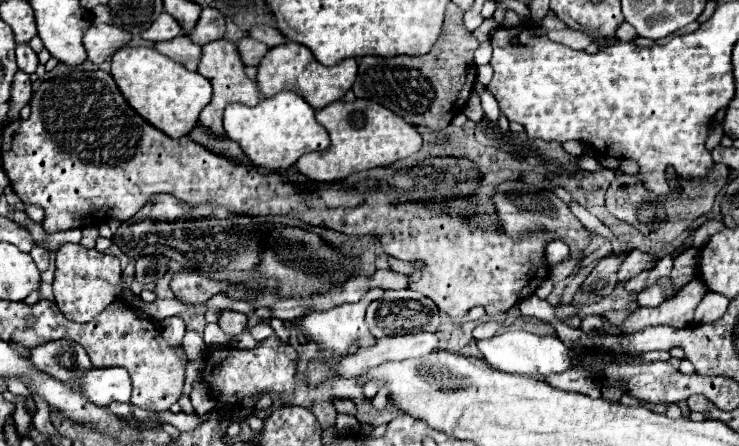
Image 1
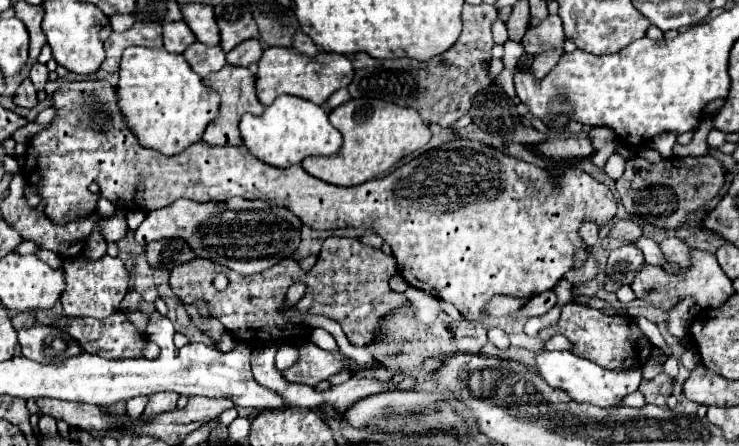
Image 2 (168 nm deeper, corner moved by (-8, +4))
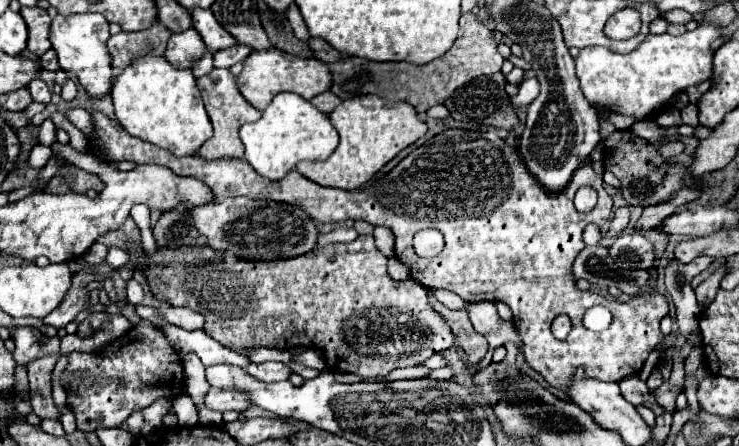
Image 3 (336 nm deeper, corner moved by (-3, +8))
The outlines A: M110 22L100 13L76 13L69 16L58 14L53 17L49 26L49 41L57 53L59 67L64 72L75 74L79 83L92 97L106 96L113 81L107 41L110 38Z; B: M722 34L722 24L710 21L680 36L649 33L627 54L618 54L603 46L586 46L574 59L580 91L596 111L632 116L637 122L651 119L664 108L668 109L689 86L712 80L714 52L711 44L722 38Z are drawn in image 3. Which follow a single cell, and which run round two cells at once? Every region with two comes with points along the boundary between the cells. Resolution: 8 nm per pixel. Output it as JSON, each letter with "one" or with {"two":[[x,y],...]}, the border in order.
{"A":"one","B":"one"}

